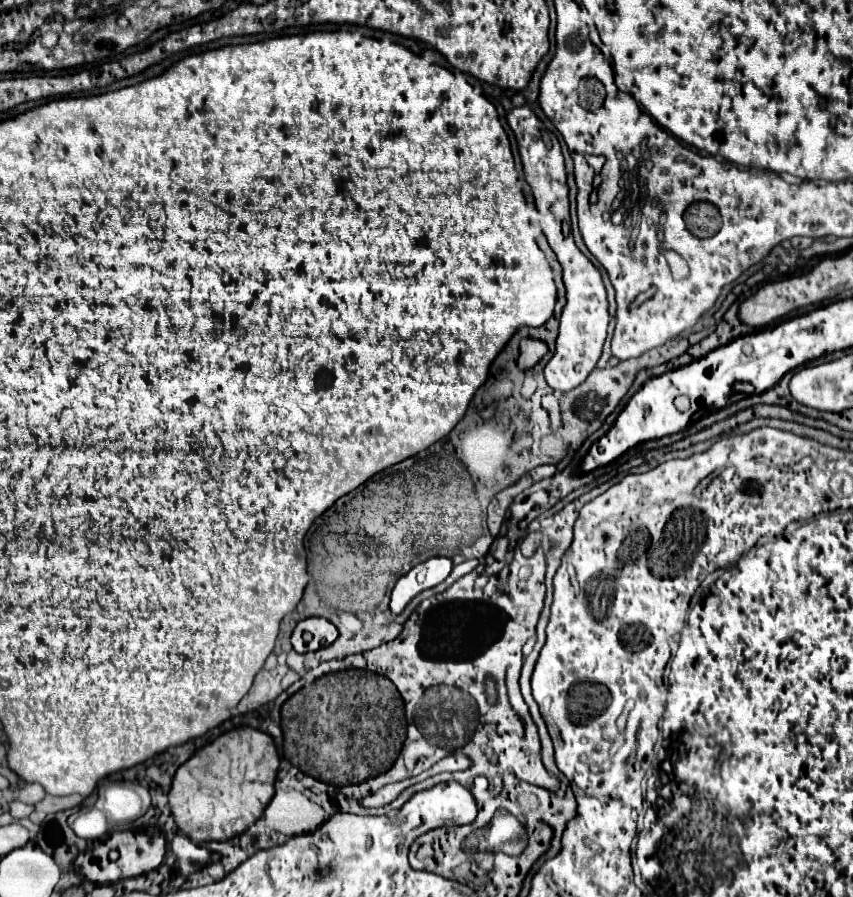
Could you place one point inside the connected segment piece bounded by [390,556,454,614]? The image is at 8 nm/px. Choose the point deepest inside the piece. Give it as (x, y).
(435, 570)

